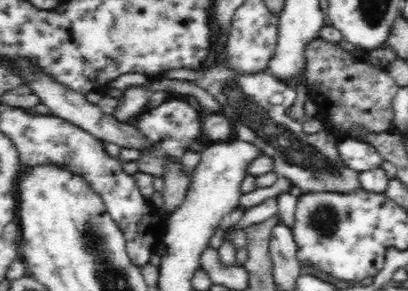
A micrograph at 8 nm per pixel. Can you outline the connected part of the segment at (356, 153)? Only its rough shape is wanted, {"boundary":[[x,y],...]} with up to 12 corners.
{"boundary":[[341,137],[342,161],[359,172],[384,161],[372,144]]}

